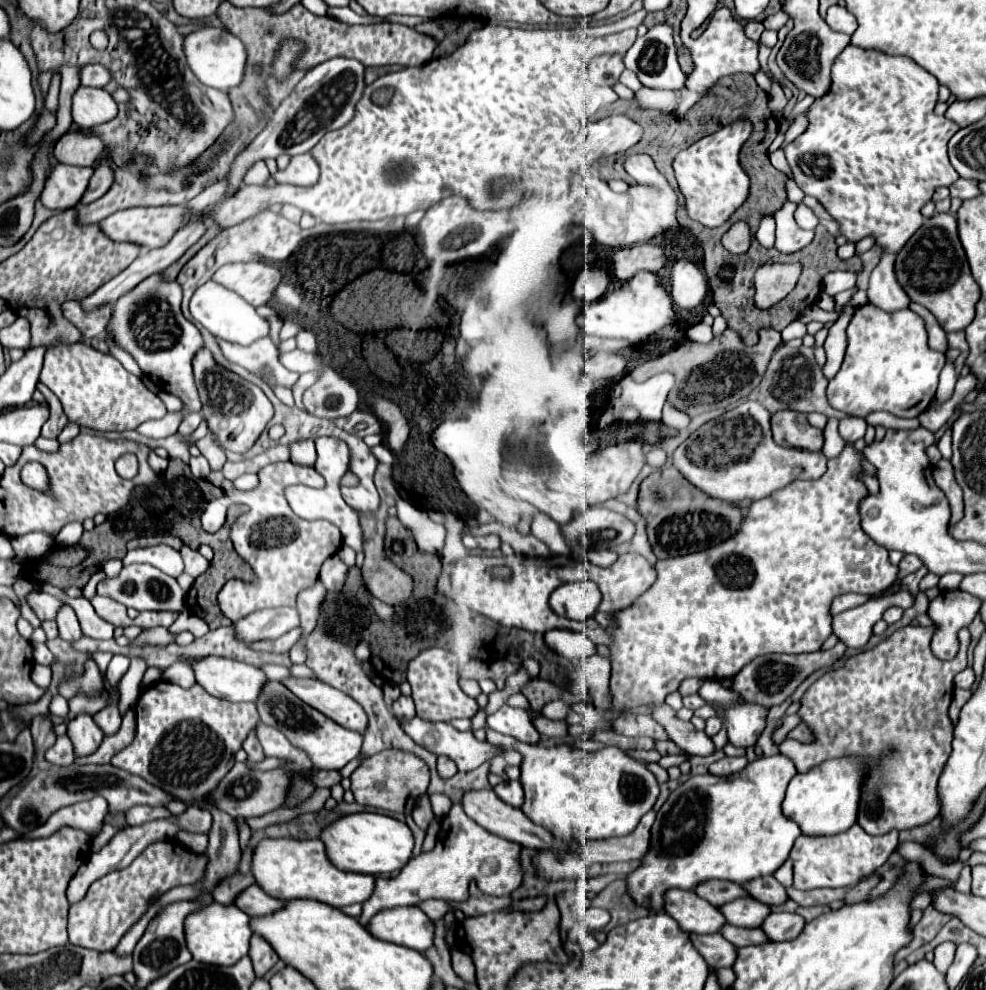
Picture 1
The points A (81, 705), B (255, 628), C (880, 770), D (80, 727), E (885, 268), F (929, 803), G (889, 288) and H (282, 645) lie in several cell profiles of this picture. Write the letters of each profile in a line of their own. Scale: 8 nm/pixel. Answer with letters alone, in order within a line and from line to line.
A
B
C F
D
E G
H

